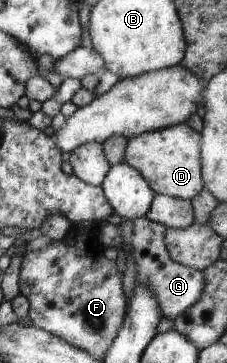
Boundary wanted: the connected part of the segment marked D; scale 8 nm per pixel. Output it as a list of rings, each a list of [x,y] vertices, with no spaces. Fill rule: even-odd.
[[[187,123],[133,137],[127,145],[125,162],[140,170],[157,195],[193,200],[206,188],[202,166],[202,134]]]

